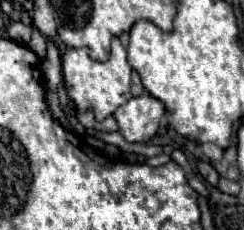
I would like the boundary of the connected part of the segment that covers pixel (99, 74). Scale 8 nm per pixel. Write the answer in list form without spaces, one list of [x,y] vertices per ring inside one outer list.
[[[115,37],[111,43],[111,55],[107,61],[93,61],[87,55],[87,49],[67,49],[61,57],[63,67],[63,81],[69,99],[73,101],[79,113],[93,111],[97,121],[103,121],[115,113],[115,109],[131,99],[129,83],[131,83],[131,65],[127,63],[127,51],[121,41]]]

